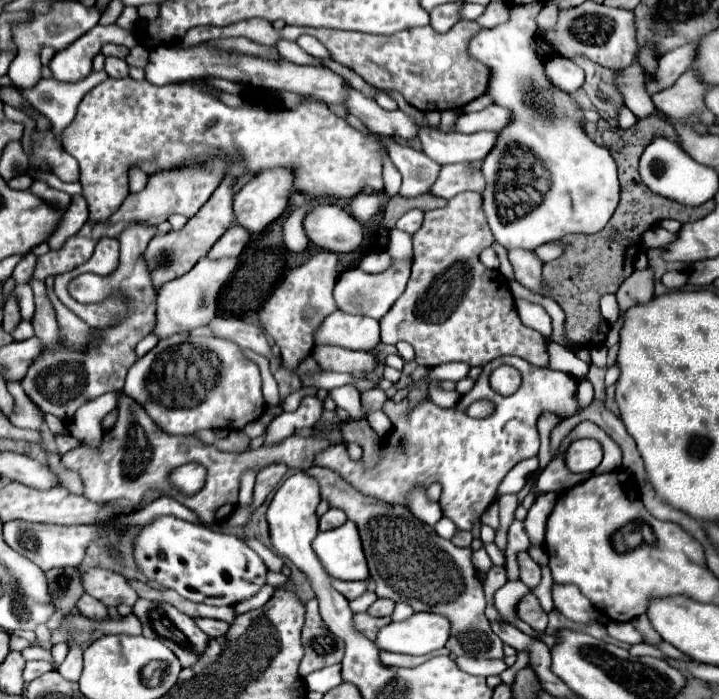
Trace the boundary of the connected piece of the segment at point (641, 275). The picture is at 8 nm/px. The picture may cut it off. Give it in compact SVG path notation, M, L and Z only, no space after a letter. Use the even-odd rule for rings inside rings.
M634 270L630 278L622 282L622 286L616 292L620 314L624 314L630 306L644 304L654 296L654 270Z

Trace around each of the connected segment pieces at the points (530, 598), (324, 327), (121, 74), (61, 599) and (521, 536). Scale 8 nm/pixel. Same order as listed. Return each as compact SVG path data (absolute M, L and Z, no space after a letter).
M528 592L528 594L522 598L522 602L518 602L518 616L520 616L526 624L530 624L534 630L540 630L540 632L546 630L548 614L542 610L538 598L536 598L532 592Z
M336 310L314 332L314 346L324 344L350 350L374 350L380 344L378 320Z
M108 56L104 70L108 72L110 78L128 78L128 64L122 58Z
M52 568L46 572L46 578L56 604L56 614L46 626L50 630L56 630L60 626L60 620L74 610L74 604L84 594L84 590L80 584L78 568Z
M512 522L508 530L508 546L506 546L506 574L508 580L519 579L519 567L517 562L518 552L526 550L530 544L526 532L522 530L522 522Z

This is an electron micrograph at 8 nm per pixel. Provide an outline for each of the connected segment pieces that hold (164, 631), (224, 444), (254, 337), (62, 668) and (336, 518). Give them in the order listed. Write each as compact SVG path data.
M142 598L134 604L134 614L140 618L140 622L144 626L144 636L158 638L160 642L164 642L180 658L184 668L194 666L194 662L198 662L200 654L204 654L210 636L206 632L198 630L196 622L190 616L178 612L176 608L170 608L164 602L160 604L160 602L150 602L150 600L142 600Z
M238 430L238 432L230 432L226 438L216 438L214 432L196 432L198 438L204 438L204 442L208 444L214 444L218 450L222 452L248 452L250 448L250 438Z
M218 316L210 322L210 328L216 332L216 336L220 338L226 338L230 342L236 342L240 348L250 348L254 350L256 354L262 354L266 356L268 360L272 358L272 350L270 350L270 344L262 332L260 326L254 326L254 324L246 324L234 316Z
M78 646L70 648L66 660L58 666L58 672L62 674L62 678L66 678L70 682L78 682L78 678L82 674L82 650Z
M330 508L322 518L320 518L320 530L332 530L338 528L346 522L346 514L342 514L342 510Z

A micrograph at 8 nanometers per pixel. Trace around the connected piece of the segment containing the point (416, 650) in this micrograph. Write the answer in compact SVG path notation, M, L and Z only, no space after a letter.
M416 612L408 620L390 622L384 626L374 644L378 650L398 652L398 654L430 654L444 648L450 632L450 622L440 614Z

